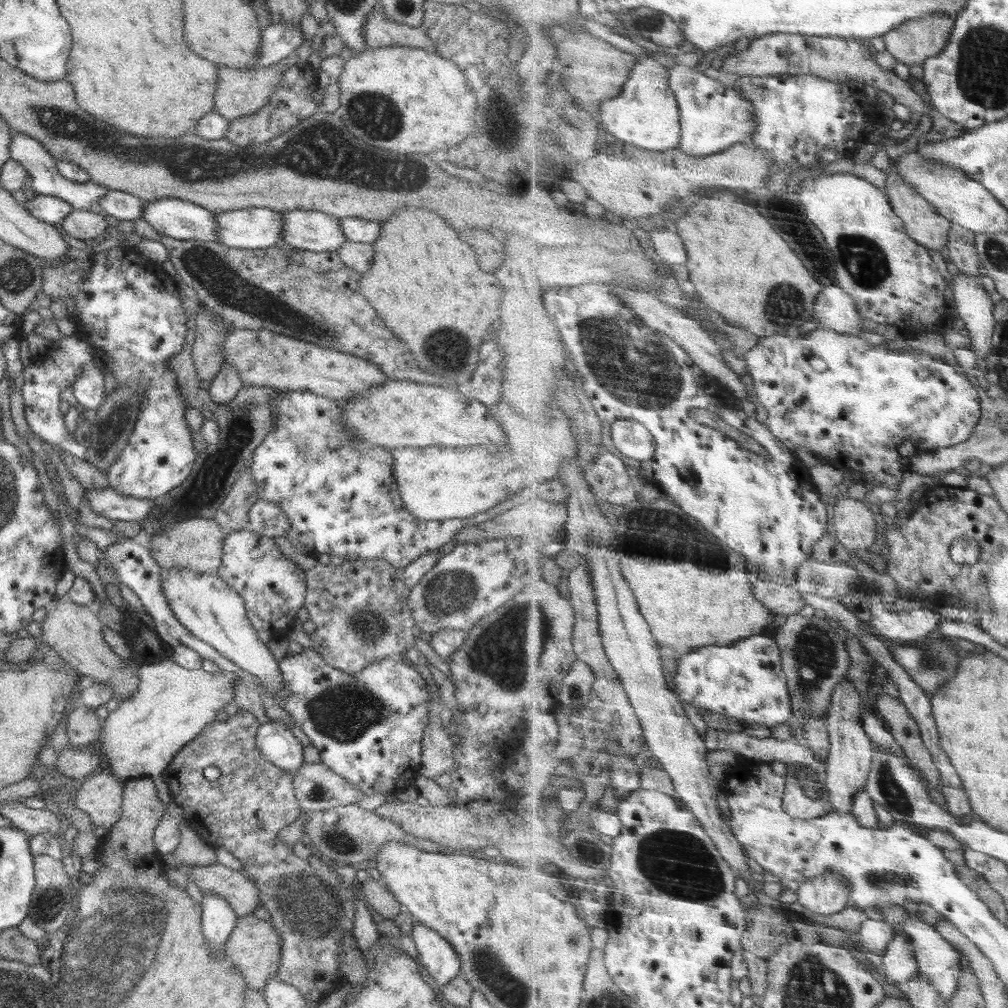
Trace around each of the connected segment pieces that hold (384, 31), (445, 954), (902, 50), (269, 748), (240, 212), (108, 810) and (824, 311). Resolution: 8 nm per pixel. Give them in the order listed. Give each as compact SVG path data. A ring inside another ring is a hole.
M380 2L374 4L370 16L366 16L364 35L366 35L367 46L402 46L421 48L429 53L437 53L434 41L426 35L421 27L414 28L414 26L392 22L384 14Z
M412 922L410 936L414 940L421 966L438 983L439 988L459 976L460 959L452 945L424 924Z
M934 14L909 20L883 36L887 50L900 63L921 64L941 55L950 44L957 19L948 14Z
M269 721L259 726L256 736L256 744L262 756L272 764L280 767L288 773L296 773L296 769L304 763L302 743L296 739L288 726L282 721Z
M270 208L230 209L215 213L216 239L234 249L268 249L281 244L282 213Z
M94 773L82 781L75 806L85 812L95 826L111 829L121 815L123 783L114 775Z
M830 286L818 300L819 328L834 329L846 335L864 336L866 325L854 298L842 286Z

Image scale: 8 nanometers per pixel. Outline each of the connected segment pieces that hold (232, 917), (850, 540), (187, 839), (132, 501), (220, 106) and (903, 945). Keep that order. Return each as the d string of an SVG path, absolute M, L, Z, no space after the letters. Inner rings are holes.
M204 894L201 904L201 927L212 956L223 956L226 940L237 923L237 914L224 898Z
M840 496L833 504L832 518L838 540L848 549L858 551L876 544L878 520L865 500Z
M185 822L180 824L180 844L174 852L162 857L166 870L182 866L210 866L217 864L217 860L215 849L204 843L200 835Z
M110 487L102 489L86 489L84 500L96 514L112 521L124 520L127 523L142 521L155 500L142 500L132 496L124 496Z
M294 52L270 66L252 68L250 70L218 65L216 68L218 69L218 86L216 86L216 92L214 92L214 113L220 114L228 121L256 115L260 109L265 108L270 103L272 92L276 92L278 84L282 82L284 70L288 70L290 66L295 66L299 59L296 52Z
M896 932L896 938L890 943L888 950L883 954L886 977L889 981L910 982L920 973L916 948L910 938L902 932Z

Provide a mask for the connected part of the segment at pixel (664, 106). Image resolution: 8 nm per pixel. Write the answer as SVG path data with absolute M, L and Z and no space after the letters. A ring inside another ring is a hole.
M651 58L638 62L622 94L612 100L606 100L601 112L595 115L598 120L603 121L604 132L650 151L670 151L679 148L684 129L681 124L681 105L671 84L671 78L665 64Z

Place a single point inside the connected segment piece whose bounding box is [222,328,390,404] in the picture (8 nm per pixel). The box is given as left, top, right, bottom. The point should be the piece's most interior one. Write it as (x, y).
(262, 358)

